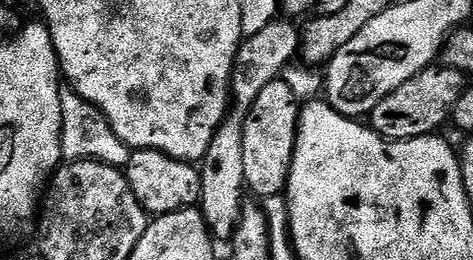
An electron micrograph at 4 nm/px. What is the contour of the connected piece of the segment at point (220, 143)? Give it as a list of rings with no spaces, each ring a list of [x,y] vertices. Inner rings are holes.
[[[285,17],[272,19],[259,33],[248,36],[237,51],[237,60],[233,66],[233,86],[231,102],[224,121],[219,125],[204,159],[199,164],[201,173],[200,208],[207,221],[209,230],[218,240],[228,240],[237,227],[241,216],[241,205],[247,188],[243,177],[243,125],[247,121],[247,113],[251,113],[251,105],[255,105],[259,93],[271,81],[282,78],[285,66],[294,58],[298,58],[301,50],[301,31],[296,22]]]

